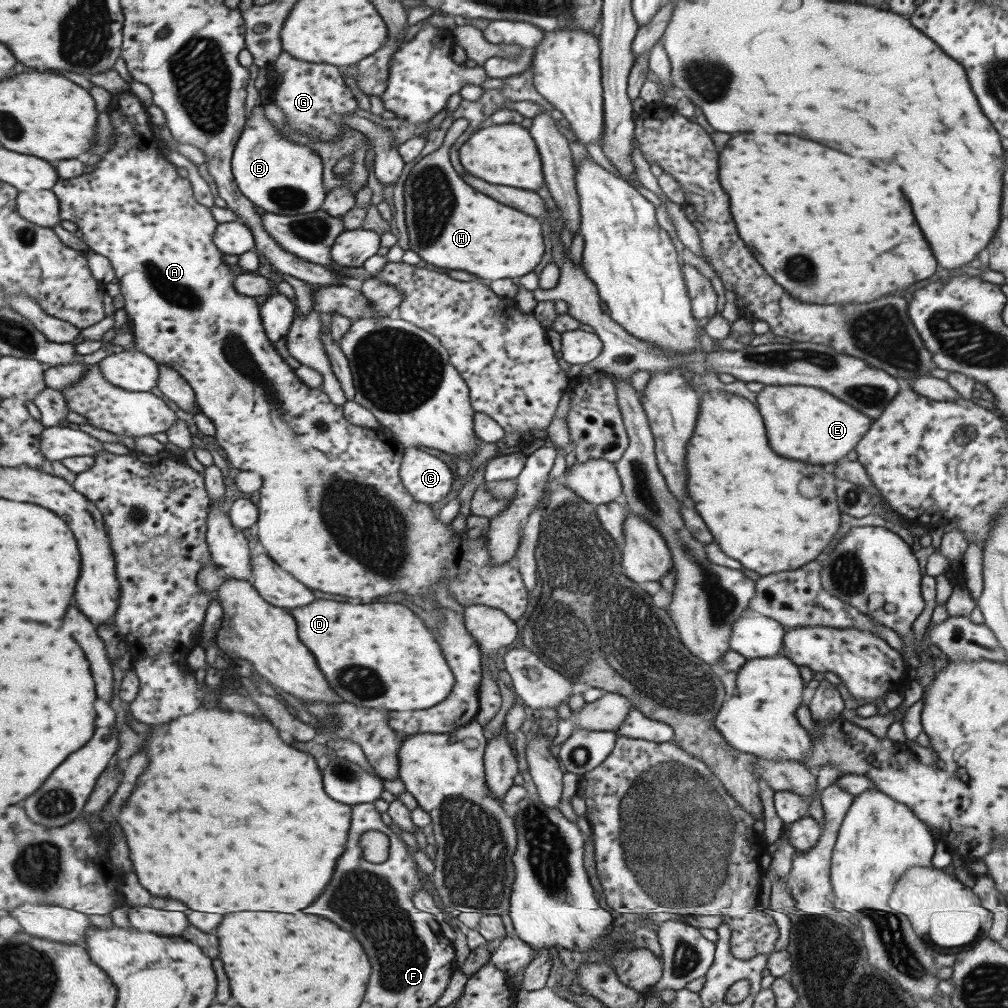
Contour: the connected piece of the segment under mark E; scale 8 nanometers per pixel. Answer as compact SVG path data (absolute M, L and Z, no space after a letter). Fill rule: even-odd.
M764 385L756 398L755 404L773 452L785 458L809 460L811 464L827 464L827 468L853 450L872 424L865 414L841 404L841 400L829 396L829 392L823 392L821 388Z

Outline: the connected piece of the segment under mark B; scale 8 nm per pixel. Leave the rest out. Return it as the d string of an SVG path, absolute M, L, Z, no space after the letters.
M260 104L251 110L234 144L230 159L232 177L241 194L266 212L281 216L315 212L320 209L326 192L321 181L320 159L310 151L307 144L289 140L281 128L271 124Z

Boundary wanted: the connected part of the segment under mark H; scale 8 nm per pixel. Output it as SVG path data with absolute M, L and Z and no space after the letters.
M447 136L436 151L413 162L402 183L409 250L427 264L463 270L477 279L512 279L531 272L544 248L539 222L463 184L449 163L450 147L451 138Z

